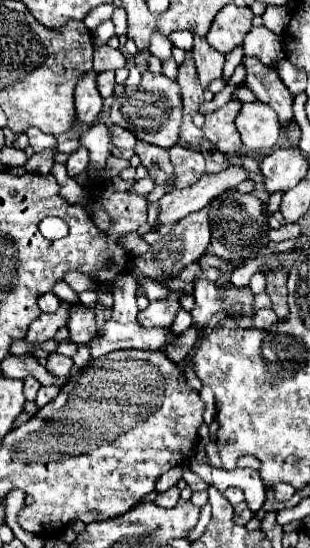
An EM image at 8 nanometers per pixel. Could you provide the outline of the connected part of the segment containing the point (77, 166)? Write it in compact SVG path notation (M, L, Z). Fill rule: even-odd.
M79 147L77 151L73 151L67 159L69 177L75 177L75 175L87 171L87 163L89 163L89 151L85 147Z

